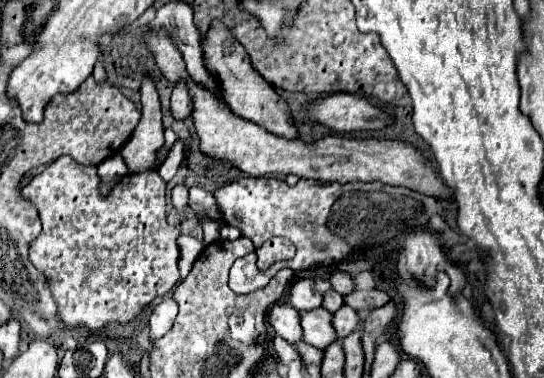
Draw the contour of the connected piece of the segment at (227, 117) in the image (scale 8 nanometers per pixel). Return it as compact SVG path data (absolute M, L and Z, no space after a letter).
M151 32L147 36L147 44L155 54L157 66L161 72L175 84L179 80L187 80L189 94L193 94L193 118L195 128L201 140L201 150L229 160L233 166L243 170L249 176L285 176L285 174L297 174L303 178L315 178L323 182L383 182L389 186L405 186L409 190L447 198L447 186L443 186L441 178L435 174L433 166L411 146L405 142L391 142L391 140L347 140L347 138L335 138L325 136L323 140L315 144L305 144L303 140L285 140L279 136L269 134L265 128L247 122L239 116L235 116L225 102L221 102L215 94L209 90L193 84L191 78L187 78L185 64L181 60L179 50L171 42L171 38L161 32Z

